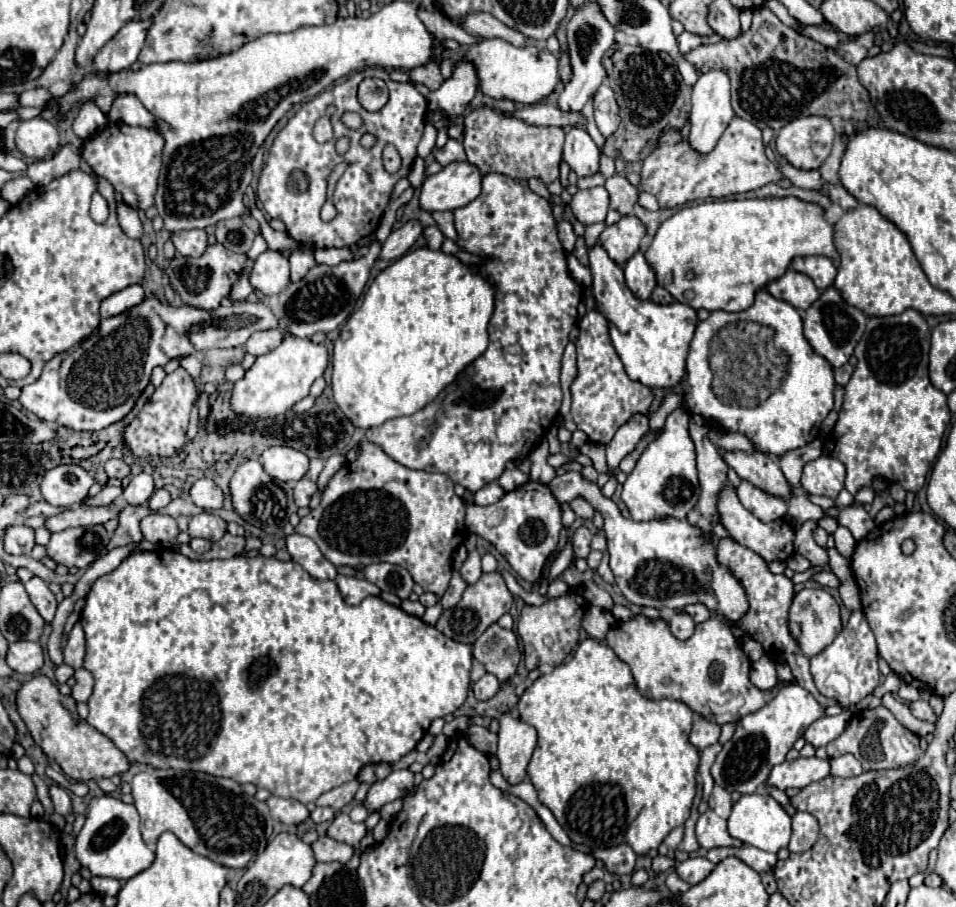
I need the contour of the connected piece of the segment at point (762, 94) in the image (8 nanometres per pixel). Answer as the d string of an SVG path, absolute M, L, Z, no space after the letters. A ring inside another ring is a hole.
M767 7L753 9L751 29L741 37L715 45L699 45L683 57L697 71L701 71L701 61L715 61L719 69L729 71L735 115L759 129L779 131L789 121L807 115L879 123L879 113L869 91L859 83L855 65L841 59L833 49L787 27Z

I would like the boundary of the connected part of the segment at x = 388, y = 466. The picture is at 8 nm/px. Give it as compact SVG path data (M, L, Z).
M363 441L361 453L353 463L343 465L329 481L321 495L321 503L317 509L309 511L299 525L295 527L299 535L311 537L321 553L333 565L349 565L355 569L363 569L371 563L393 563L409 569L415 583L423 587L423 591L431 591L437 597L445 593L451 579L451 553L457 545L463 543L465 529L465 505L461 497L453 491L453 481L445 473L429 473L415 471L393 461L381 447Z

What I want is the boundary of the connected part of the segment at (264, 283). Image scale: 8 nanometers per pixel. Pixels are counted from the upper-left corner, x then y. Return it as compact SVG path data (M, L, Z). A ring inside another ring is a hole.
M267 249L255 259L251 285L265 295L277 295L289 285L289 261L281 251Z

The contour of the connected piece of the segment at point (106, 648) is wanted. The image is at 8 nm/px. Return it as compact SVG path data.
M165 547L133 553L115 571L93 583L81 613L81 625L87 635L87 655L83 667L95 677L95 689L87 701L87 723L107 735L129 757L129 761L147 763L157 769L171 767L229 777L241 785L253 783L273 795L289 797L301 803L315 801L321 793L355 779L367 763L395 763L405 753L413 751L433 719L453 713L467 699L473 659L469 645L447 639L435 627L405 613L401 607L389 605L381 597L367 597L359 605L347 605L335 581L317 581L295 561L279 561L277 557L263 555L239 555L225 561L193 561Z

